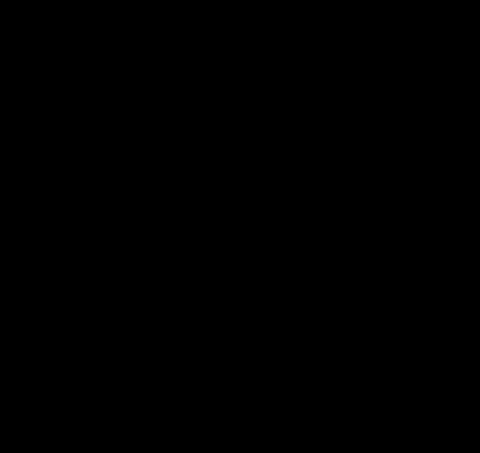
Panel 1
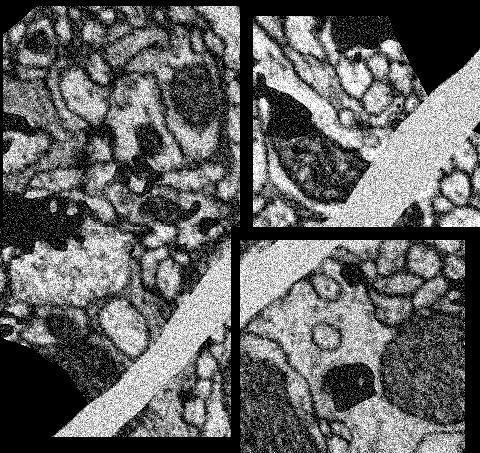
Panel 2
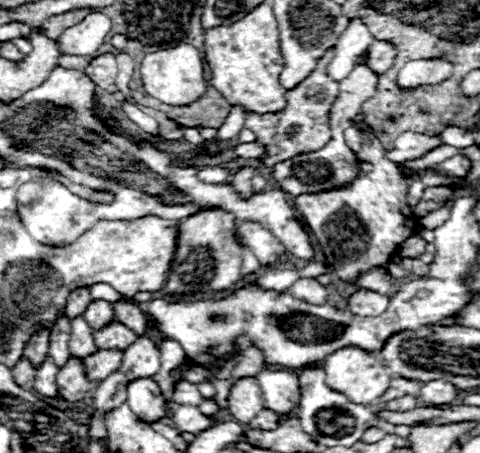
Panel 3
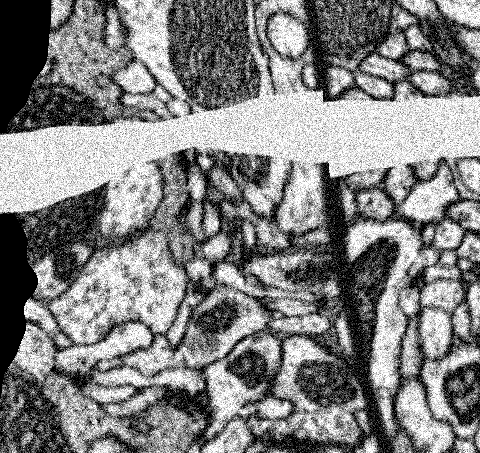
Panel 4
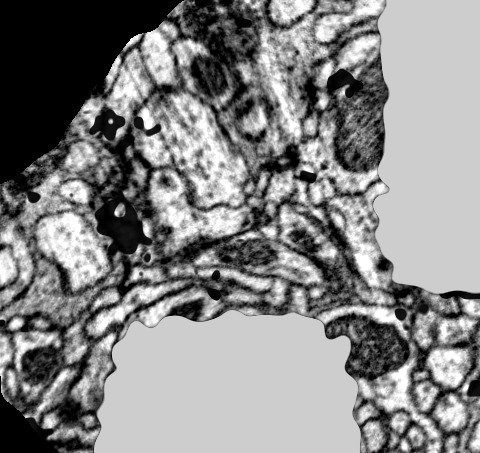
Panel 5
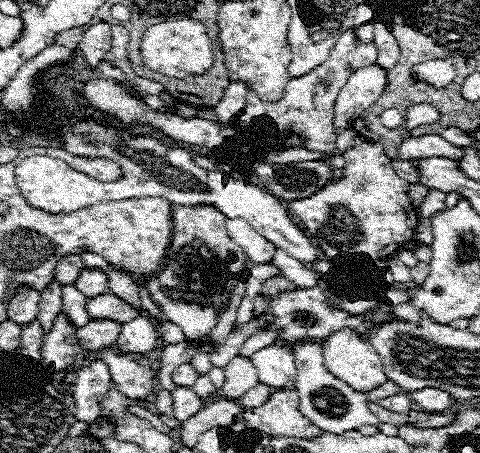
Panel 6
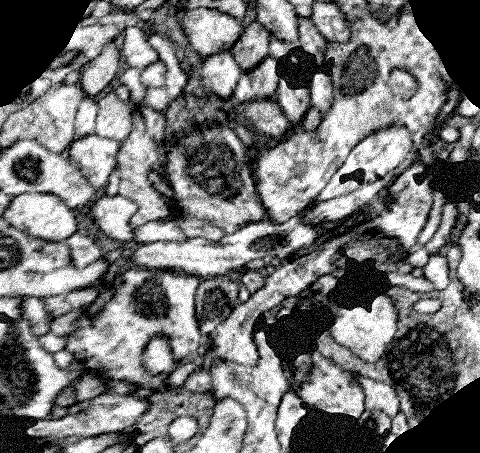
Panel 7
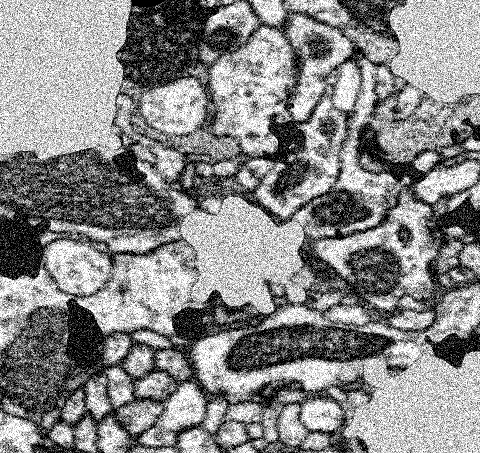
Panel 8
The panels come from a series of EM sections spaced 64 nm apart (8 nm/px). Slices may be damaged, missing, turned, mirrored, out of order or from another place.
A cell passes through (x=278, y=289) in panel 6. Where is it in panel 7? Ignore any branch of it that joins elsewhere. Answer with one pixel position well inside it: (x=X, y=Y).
(x=138, y=155)

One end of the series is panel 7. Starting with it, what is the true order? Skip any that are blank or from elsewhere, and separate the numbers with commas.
7, 6, 3, 8, 4, 2, 5

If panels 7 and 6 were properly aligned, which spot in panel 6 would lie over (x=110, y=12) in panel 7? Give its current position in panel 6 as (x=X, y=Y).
(x=180, y=445)

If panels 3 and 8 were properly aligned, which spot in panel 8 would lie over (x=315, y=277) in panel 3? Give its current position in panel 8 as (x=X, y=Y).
(x=349, y=300)

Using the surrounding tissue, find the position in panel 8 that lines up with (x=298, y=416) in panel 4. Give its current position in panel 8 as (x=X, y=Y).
(x=414, y=254)

